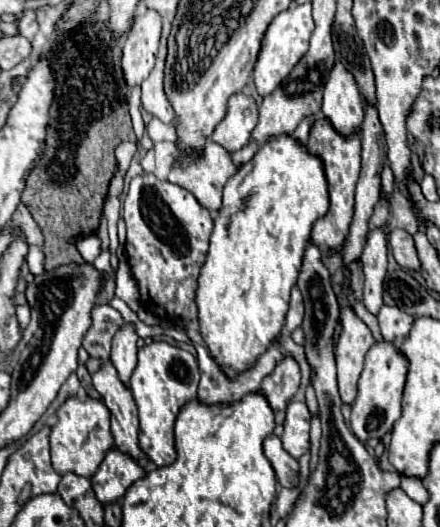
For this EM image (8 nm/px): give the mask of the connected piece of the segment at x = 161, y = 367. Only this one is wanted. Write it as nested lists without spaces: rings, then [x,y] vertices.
[[[151,342],[139,348],[139,362],[131,374],[129,388],[133,392],[141,426],[139,426],[139,448],[143,454],[155,462],[157,466],[167,466],[177,458],[175,442],[173,442],[173,424],[179,410],[195,398],[197,384],[199,384],[199,368],[197,358],[173,344],[167,342]]]

